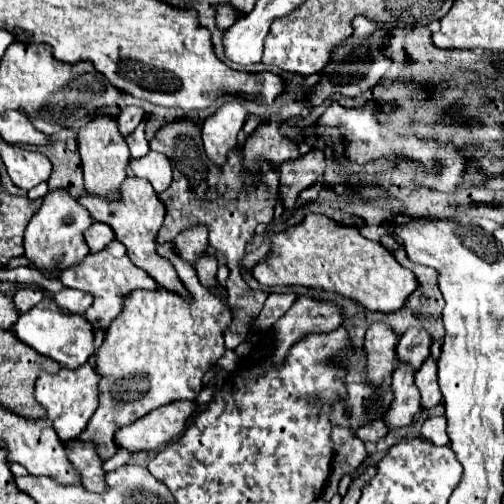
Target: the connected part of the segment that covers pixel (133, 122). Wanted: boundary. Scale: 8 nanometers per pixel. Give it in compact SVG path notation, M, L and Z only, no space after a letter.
M126 104L122 110L120 110L120 116L116 118L118 120L118 128L122 132L122 136L134 132L134 128L142 122L144 118L144 110L140 106L134 106L134 104Z

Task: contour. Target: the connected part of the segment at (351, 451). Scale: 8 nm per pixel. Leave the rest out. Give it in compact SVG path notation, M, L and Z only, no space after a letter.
M336 426L332 430L332 440L334 440L334 464L322 494L326 502L330 502L332 496L338 492L338 482L342 480L342 476L354 474L356 470L362 468L364 460L368 464L368 458L370 458L368 450L364 452L364 442L354 434L352 428Z

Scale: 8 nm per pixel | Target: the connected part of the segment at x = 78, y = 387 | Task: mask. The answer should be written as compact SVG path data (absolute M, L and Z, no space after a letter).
M84 364L78 370L62 368L58 374L40 372L40 376L36 380L36 400L46 408L48 418L52 420L54 430L60 436L60 440L64 440L64 442L74 440L86 428L88 420L92 418L94 410L98 408L98 396L96 396L98 382L100 382L100 376L96 374L96 370L90 364Z

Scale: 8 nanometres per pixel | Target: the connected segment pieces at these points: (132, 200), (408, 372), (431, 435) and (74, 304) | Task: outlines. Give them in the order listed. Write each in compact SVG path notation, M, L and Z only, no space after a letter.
M128 176L124 180L124 184L120 186L120 198L118 200L110 202L110 200L100 198L100 196L84 194L84 196L80 196L80 204L90 212L90 216L96 222L104 222L114 230L116 240L126 246L126 252L128 252L128 258L132 260L132 264L136 264L138 268L148 272L160 286L170 288L172 292L178 292L180 296L188 296L186 288L182 286L182 282L174 270L174 266L166 258L156 254L156 234L164 222L166 208L162 204L162 200L158 198L158 194L154 192L154 188L148 184L148 180Z
M398 362L396 366L396 372L392 376L394 402L384 416L384 422L390 430L412 424L414 416L420 412L420 390L414 384L414 372L416 370L412 370L412 364Z
M430 416L420 430L422 440L432 440L436 446L446 446L448 434L446 434L446 418L444 416Z
M62 288L62 292L58 292L54 300L60 308L66 308L72 314L84 314L94 302L92 294L82 290L72 290L72 288Z

